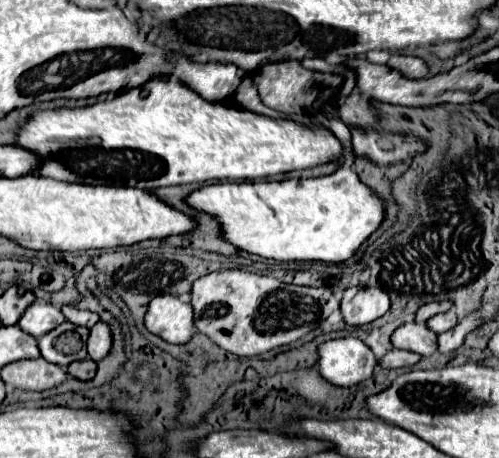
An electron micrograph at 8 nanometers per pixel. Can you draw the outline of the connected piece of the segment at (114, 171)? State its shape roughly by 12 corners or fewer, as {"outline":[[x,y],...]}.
{"outline":[[174,78],[36,112],[38,176],[148,190],[344,158]]}

